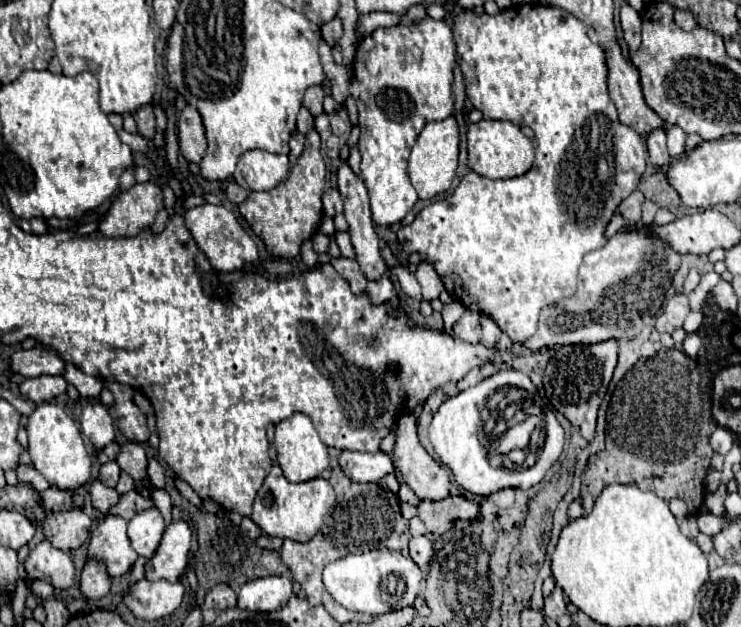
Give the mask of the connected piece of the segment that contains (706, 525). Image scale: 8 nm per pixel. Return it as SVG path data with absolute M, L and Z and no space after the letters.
M700 513L698 517L698 529L704 533L704 535L716 535L716 533L720 533L722 531L722 519L720 517L716 517L716 515L712 515L712 513Z

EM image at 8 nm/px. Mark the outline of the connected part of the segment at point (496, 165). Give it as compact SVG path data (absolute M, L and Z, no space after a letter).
M478 121L468 125L468 167L488 179L510 179L524 175L534 165L534 145L520 131L518 125L510 121Z

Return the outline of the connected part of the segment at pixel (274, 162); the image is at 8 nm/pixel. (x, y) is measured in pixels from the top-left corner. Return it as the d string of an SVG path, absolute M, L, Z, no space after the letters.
M246 151L234 171L234 181L246 191L270 191L286 179L290 169L286 155L274 155L268 151Z

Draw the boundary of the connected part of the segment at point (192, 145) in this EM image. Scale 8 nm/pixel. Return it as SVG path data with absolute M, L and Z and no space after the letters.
M186 105L178 119L178 141L180 141L180 153L192 163L200 163L208 143L204 135L202 117L192 105Z

